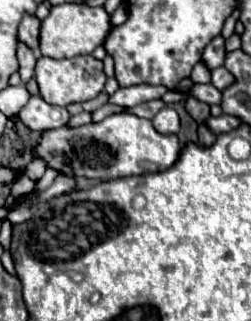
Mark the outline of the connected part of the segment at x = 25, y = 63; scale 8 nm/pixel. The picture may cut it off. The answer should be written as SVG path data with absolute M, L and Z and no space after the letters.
M19 42L17 46L17 58L19 58L19 74L21 74L21 82L27 84L33 78L35 72L35 54L29 52L29 48L25 48L25 44Z

